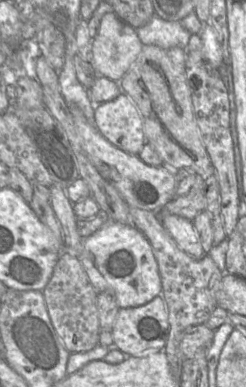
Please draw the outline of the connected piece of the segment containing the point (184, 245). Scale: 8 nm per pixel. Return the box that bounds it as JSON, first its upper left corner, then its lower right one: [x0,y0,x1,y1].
[159,214,206,259]

